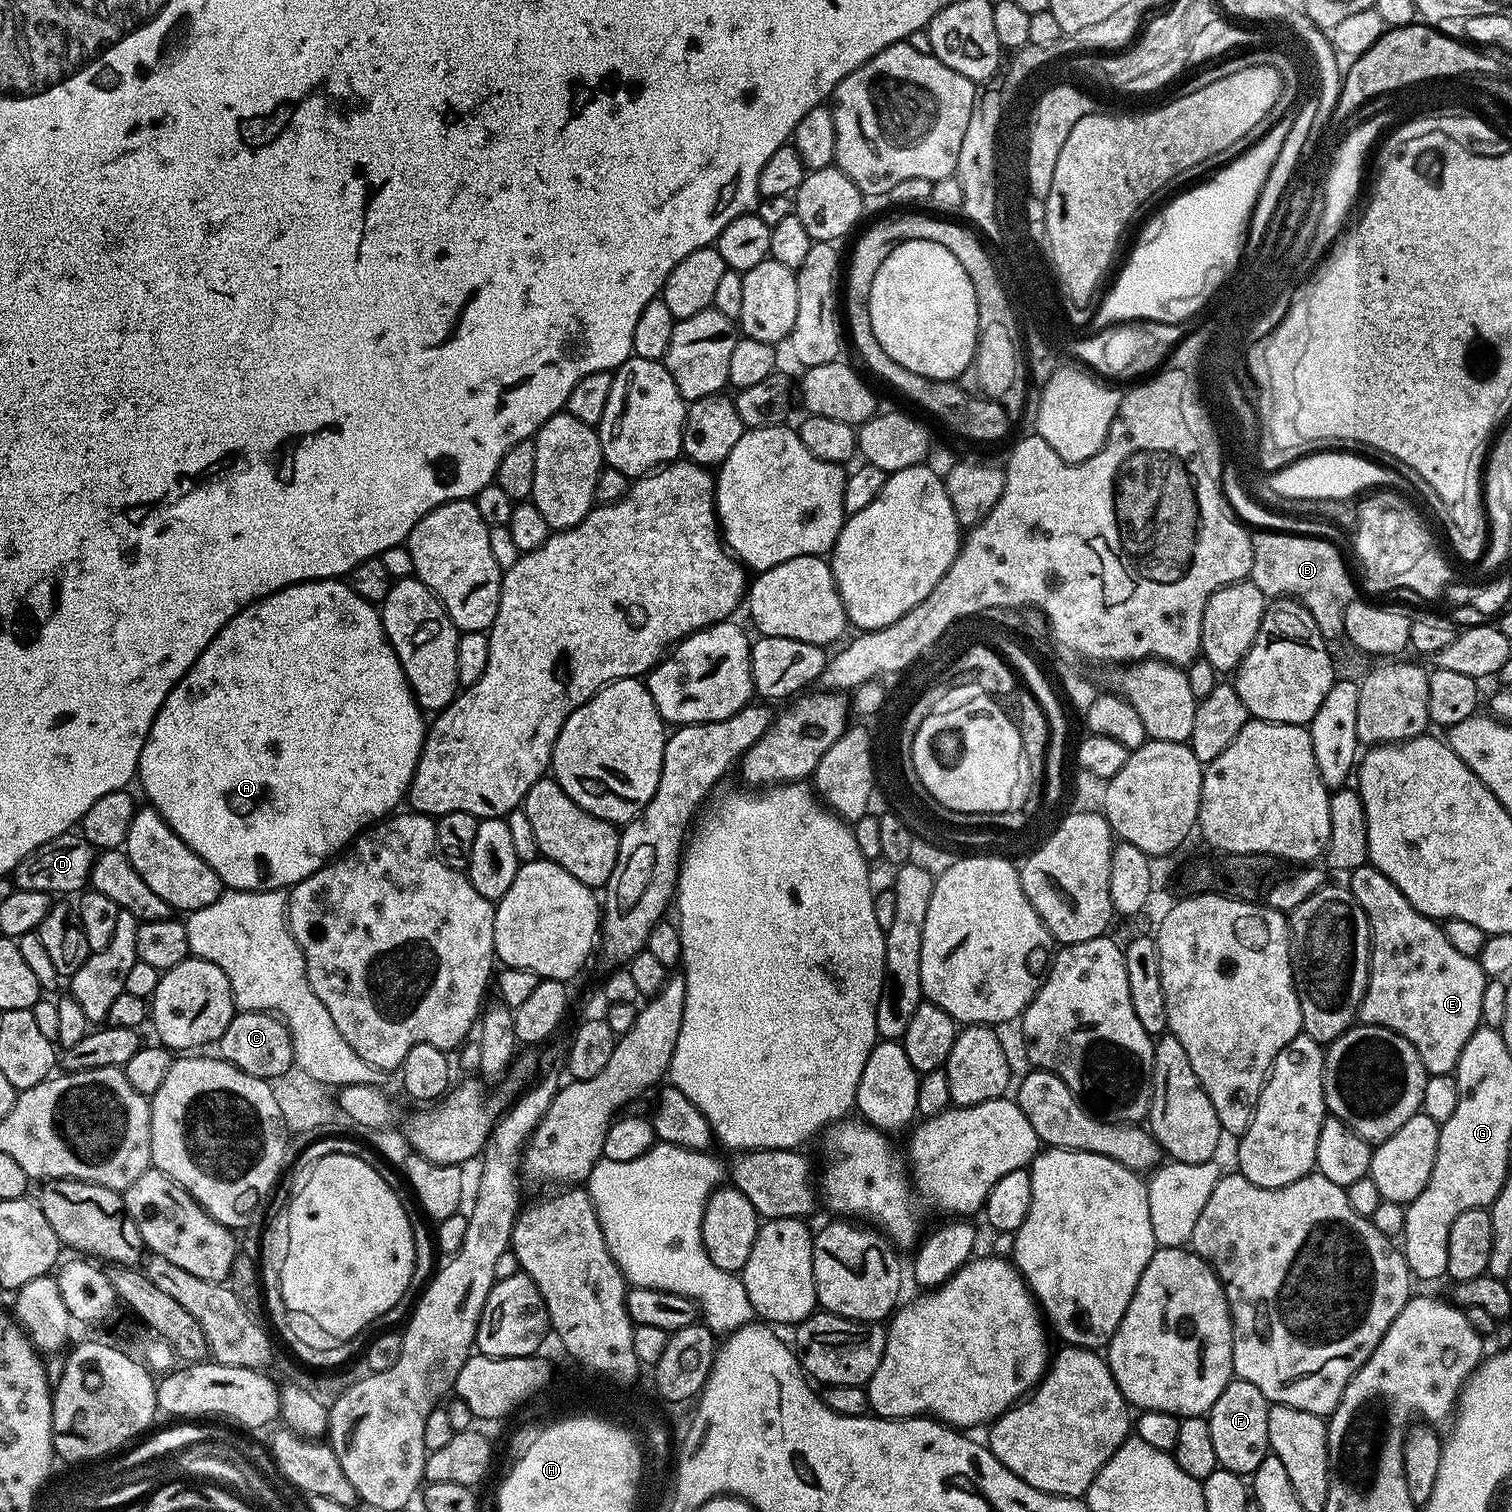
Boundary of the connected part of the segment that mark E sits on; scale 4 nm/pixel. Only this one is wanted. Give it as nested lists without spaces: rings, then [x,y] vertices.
[[[1371,864],[1355,868],[1347,877],[1346,887],[1354,894],[1358,906],[1362,906],[1362,914],[1366,914],[1372,935],[1368,989],[1360,1003],[1359,1023],[1377,1024],[1406,1038],[1406,1042],[1418,1050],[1418,1058],[1422,1058],[1422,1066],[1429,1076],[1455,1073],[1458,1058],[1462,1058],[1462,1050],[1466,1050],[1466,1042],[1470,1042],[1482,1024],[1480,1015],[1484,1012],[1486,977],[1479,959],[1454,950],[1443,927],[1431,916],[1424,916],[1414,906],[1410,906],[1406,894],[1402,894],[1402,890],[1398,890],[1398,886],[1394,886],[1386,874]]]

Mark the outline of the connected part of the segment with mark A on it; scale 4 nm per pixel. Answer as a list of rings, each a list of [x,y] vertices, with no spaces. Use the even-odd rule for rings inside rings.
[[[343,579],[306,580],[303,584],[292,584],[289,588],[280,588],[276,592],[271,592],[270,595],[256,600],[253,604],[247,604],[238,615],[230,618],[230,622],[226,622],[226,626],[222,626],[222,630],[208,643],[206,650],[202,650],[202,654],[192,663],[187,674],[170,690],[166,702],[160,707],[154,722],[150,726],[150,734],[142,746],[142,754],[140,755],[138,784],[140,780],[145,794],[148,795],[147,803],[155,808],[158,814],[162,814],[162,818],[168,823],[170,830],[174,830],[174,834],[178,834],[178,838],[182,838],[182,842],[186,842],[186,846],[190,846],[190,850],[194,850],[194,854],[198,854],[198,858],[202,858],[212,867],[214,874],[218,874],[221,885],[237,892],[290,890],[294,885],[301,884],[306,878],[310,878],[310,874],[314,874],[318,869],[323,868],[337,854],[343,853],[361,832],[373,827],[377,822],[385,819],[389,814],[395,813],[401,807],[399,804],[402,804],[402,801],[408,795],[408,787],[414,778],[418,758],[422,754],[426,735],[426,720],[424,724],[424,719],[426,719],[425,713],[416,700],[416,695],[412,693],[412,687],[408,685],[408,679],[398,662],[391,642],[388,641],[388,635],[384,633],[384,623],[380,621],[377,605],[358,598],[358,594],[354,594],[352,587]]]

